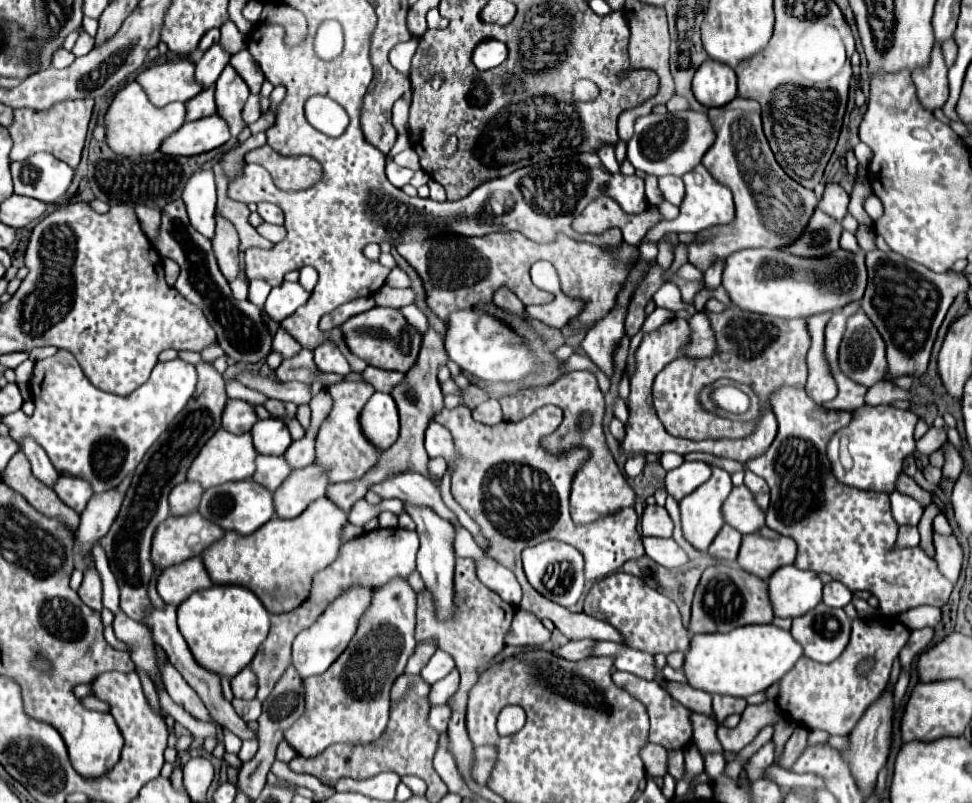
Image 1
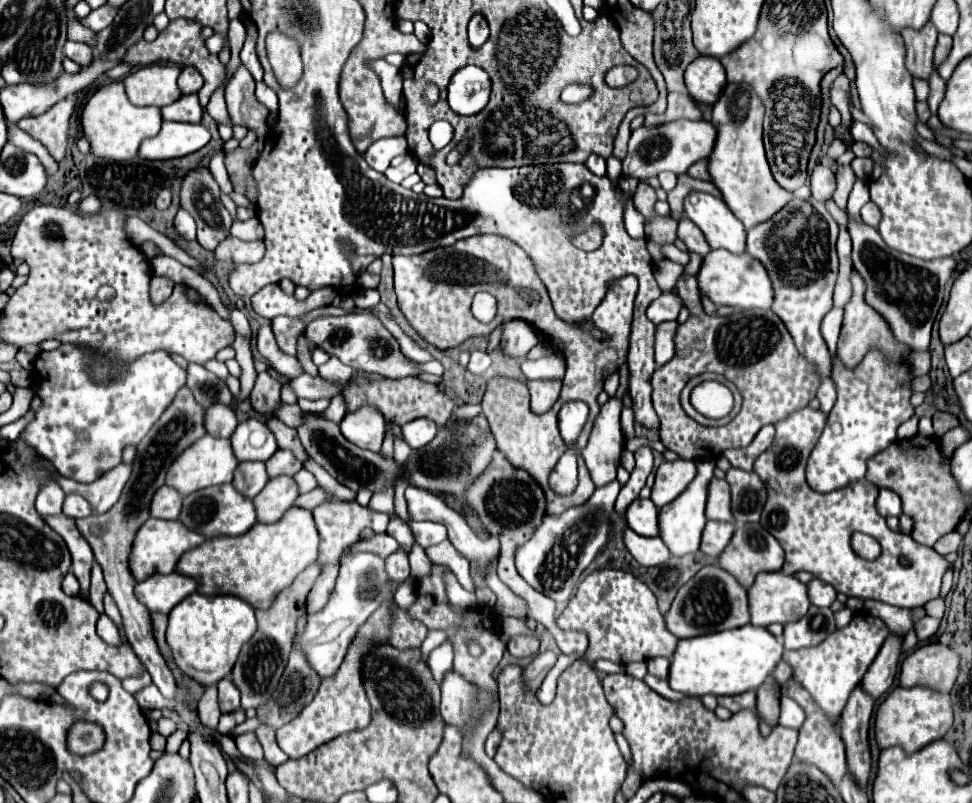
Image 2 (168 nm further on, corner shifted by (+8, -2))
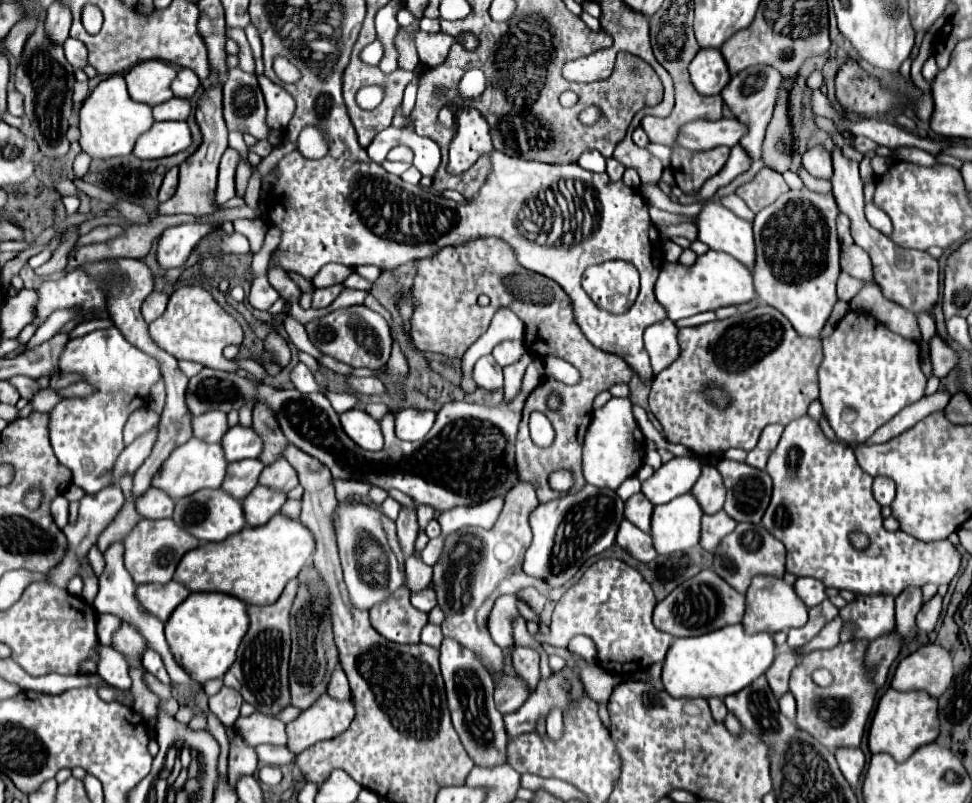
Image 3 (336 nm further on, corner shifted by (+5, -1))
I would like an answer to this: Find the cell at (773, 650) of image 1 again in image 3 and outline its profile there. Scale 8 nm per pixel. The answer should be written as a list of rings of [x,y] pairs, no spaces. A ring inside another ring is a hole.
[[[729,625],[699,637],[675,639],[663,661],[661,681],[673,697],[727,697],[763,675],[775,659],[775,643],[769,633],[747,635],[741,625]]]

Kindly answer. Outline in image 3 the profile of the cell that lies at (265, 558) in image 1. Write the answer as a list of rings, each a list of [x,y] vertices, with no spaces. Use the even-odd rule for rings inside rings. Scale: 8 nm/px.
[[[277,513],[263,527],[245,527],[223,539],[223,543],[203,543],[187,551],[173,579],[183,583],[189,591],[221,591],[239,597],[247,605],[267,605],[279,599],[285,585],[311,561],[311,555],[313,535],[299,521]]]

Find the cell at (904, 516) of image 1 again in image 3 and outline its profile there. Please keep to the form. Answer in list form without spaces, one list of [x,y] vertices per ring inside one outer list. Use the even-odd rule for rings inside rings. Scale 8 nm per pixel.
[[[875,477],[873,479],[873,497],[881,505],[891,505],[895,499],[895,483],[889,477]]]

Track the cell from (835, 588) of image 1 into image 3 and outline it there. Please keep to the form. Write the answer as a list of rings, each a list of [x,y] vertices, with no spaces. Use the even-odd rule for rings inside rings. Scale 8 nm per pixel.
[[[799,577],[795,583],[795,593],[797,597],[807,605],[807,607],[815,607],[819,605],[827,595],[825,595],[825,585],[819,583],[817,579],[809,579],[809,577]]]

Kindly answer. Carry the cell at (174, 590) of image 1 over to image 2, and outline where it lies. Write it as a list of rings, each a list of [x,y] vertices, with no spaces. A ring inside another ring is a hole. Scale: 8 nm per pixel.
[[[178,572],[172,574],[152,574],[136,586],[138,600],[150,612],[168,614],[178,602],[196,592],[196,580]]]

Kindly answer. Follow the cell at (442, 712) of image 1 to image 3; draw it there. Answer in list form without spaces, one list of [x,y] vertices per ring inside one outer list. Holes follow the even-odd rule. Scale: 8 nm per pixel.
[[[445,637],[439,647],[439,661],[441,661],[441,673],[447,689],[447,703],[453,719],[453,727],[467,751],[467,755],[473,759],[479,767],[497,767],[507,763],[507,743],[509,735],[505,731],[503,717],[495,709],[493,703],[493,679],[487,673],[487,669],[481,665],[481,661],[475,657],[473,651],[461,647],[455,639]]]

